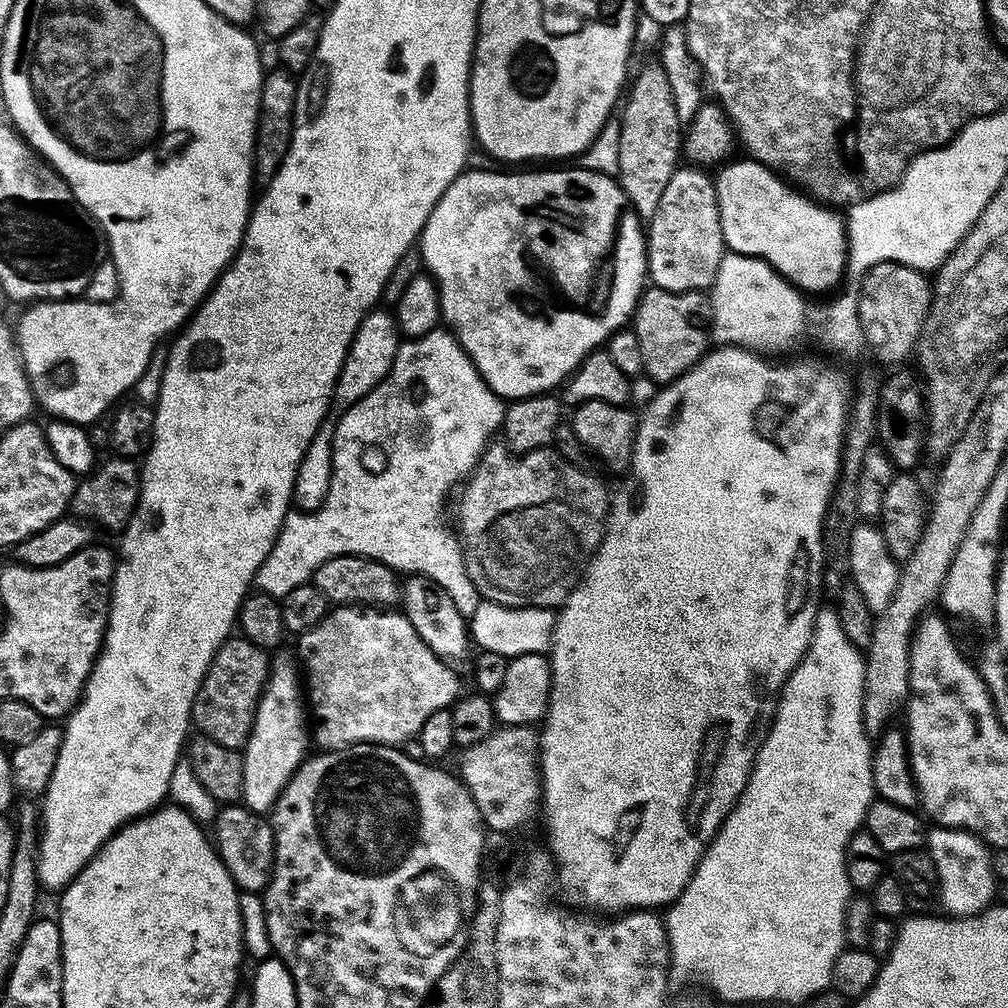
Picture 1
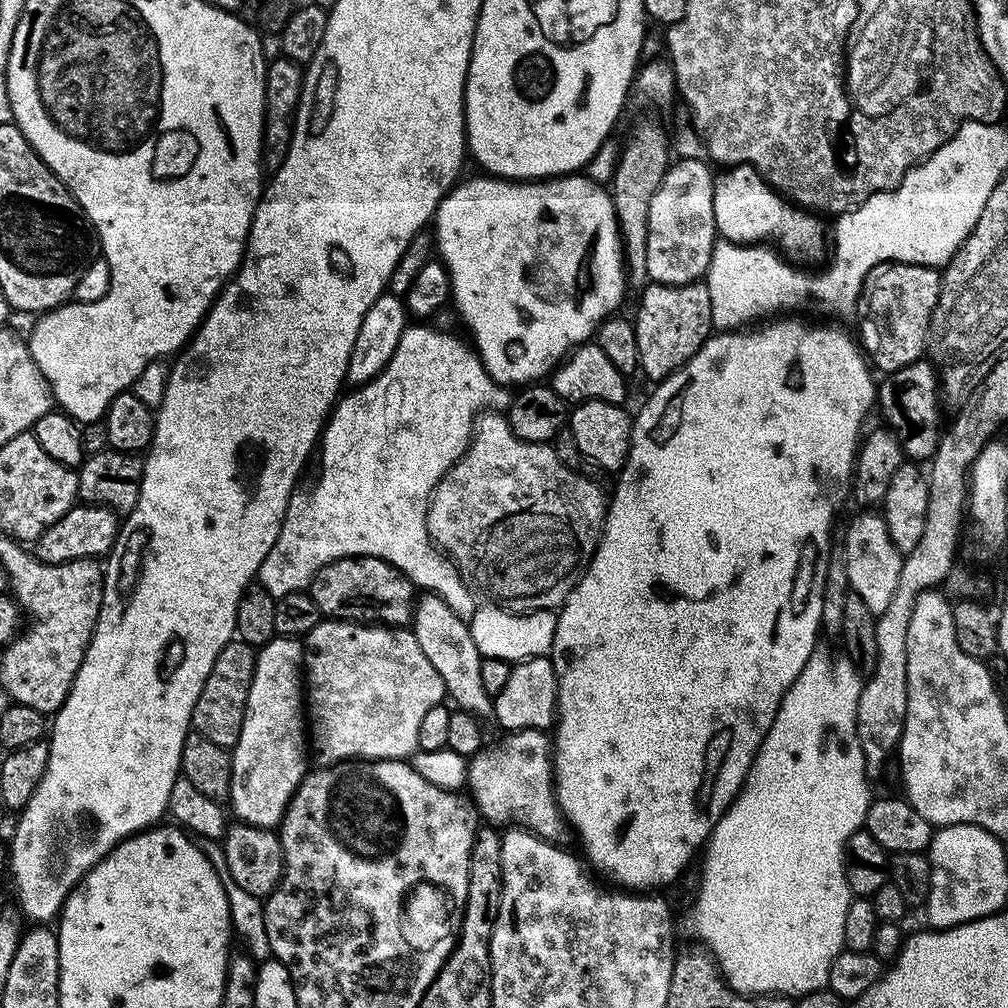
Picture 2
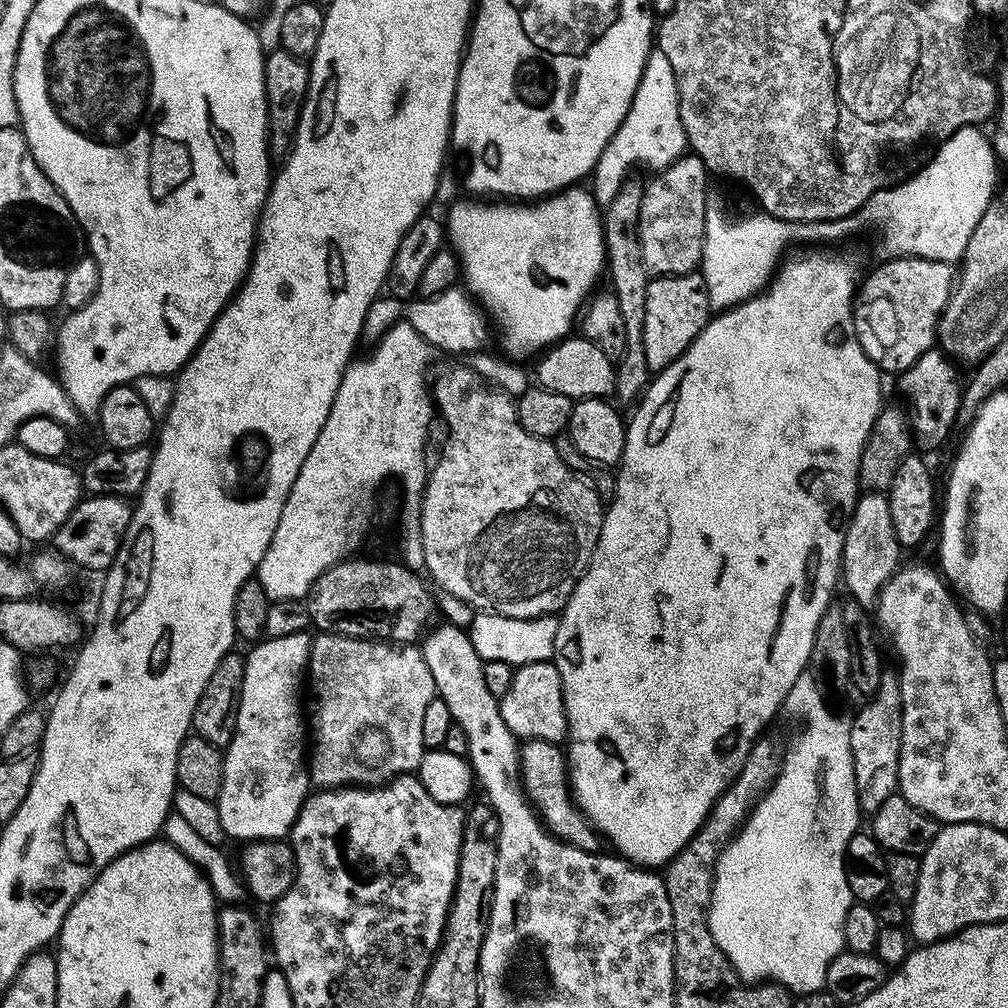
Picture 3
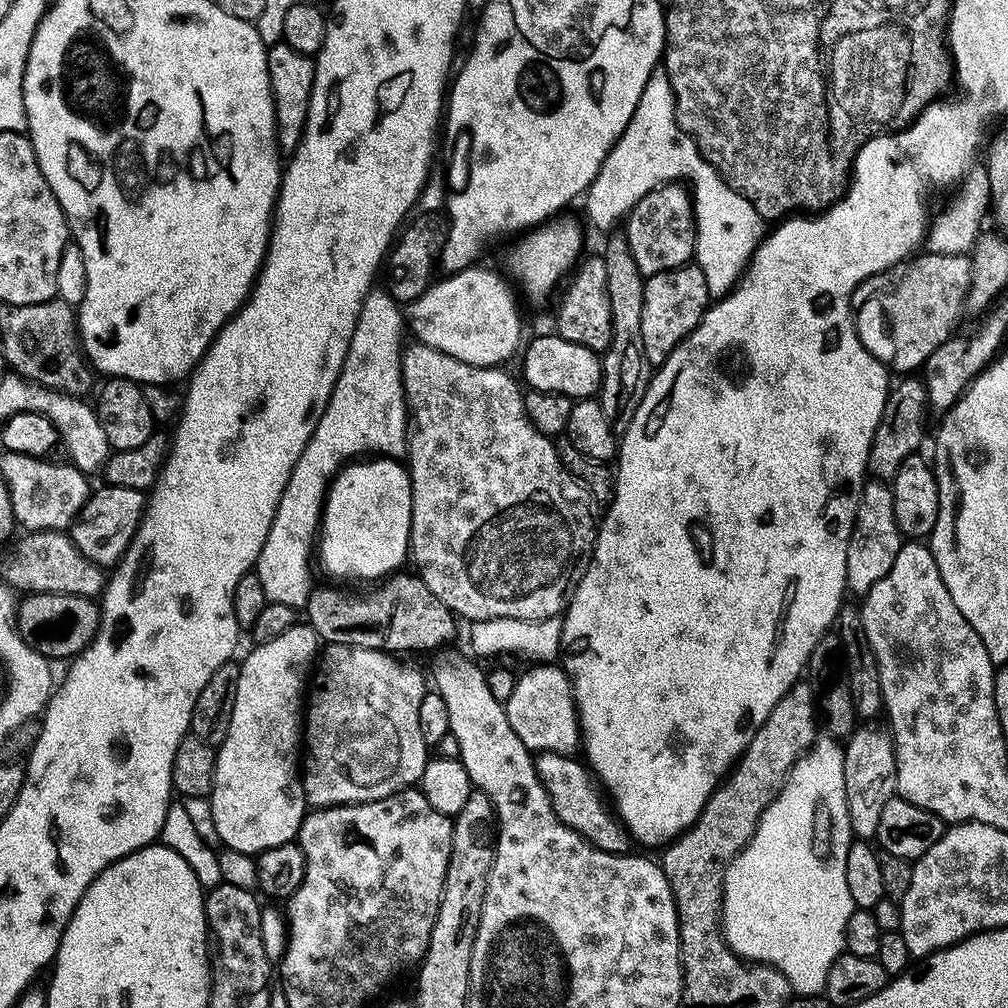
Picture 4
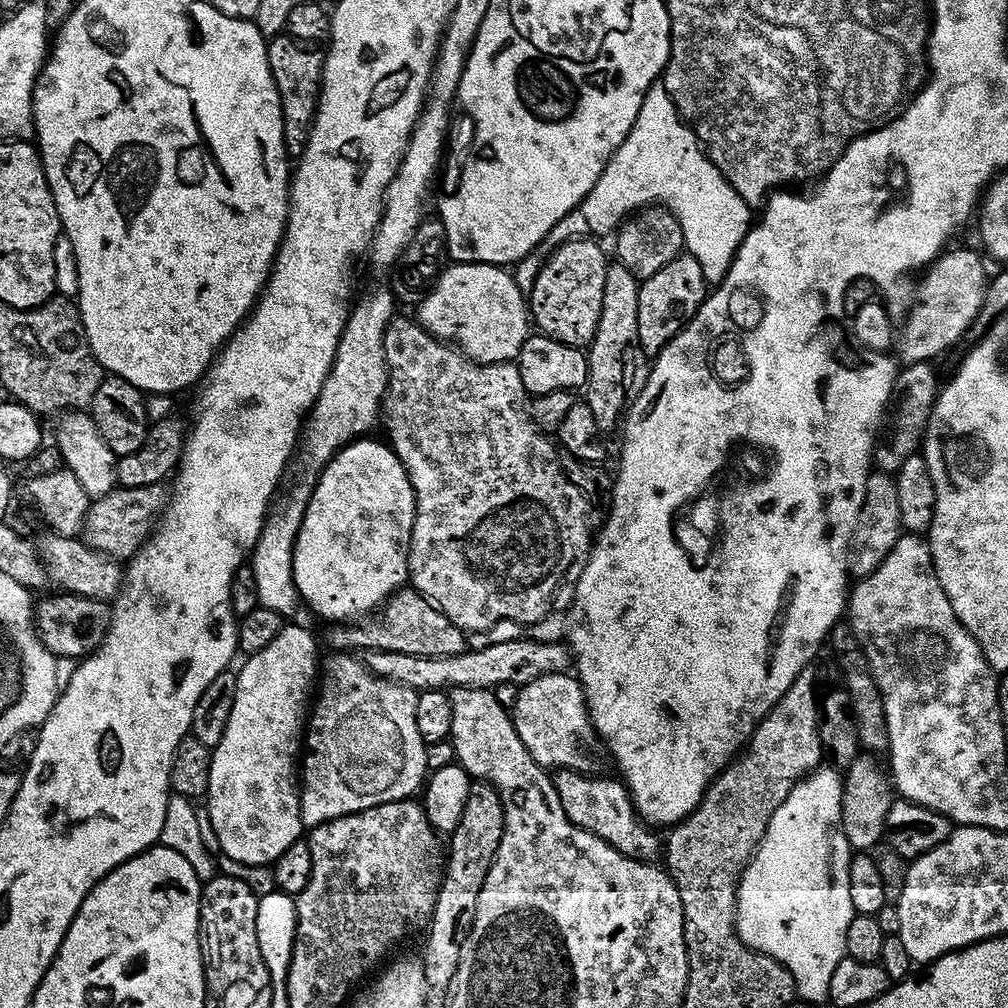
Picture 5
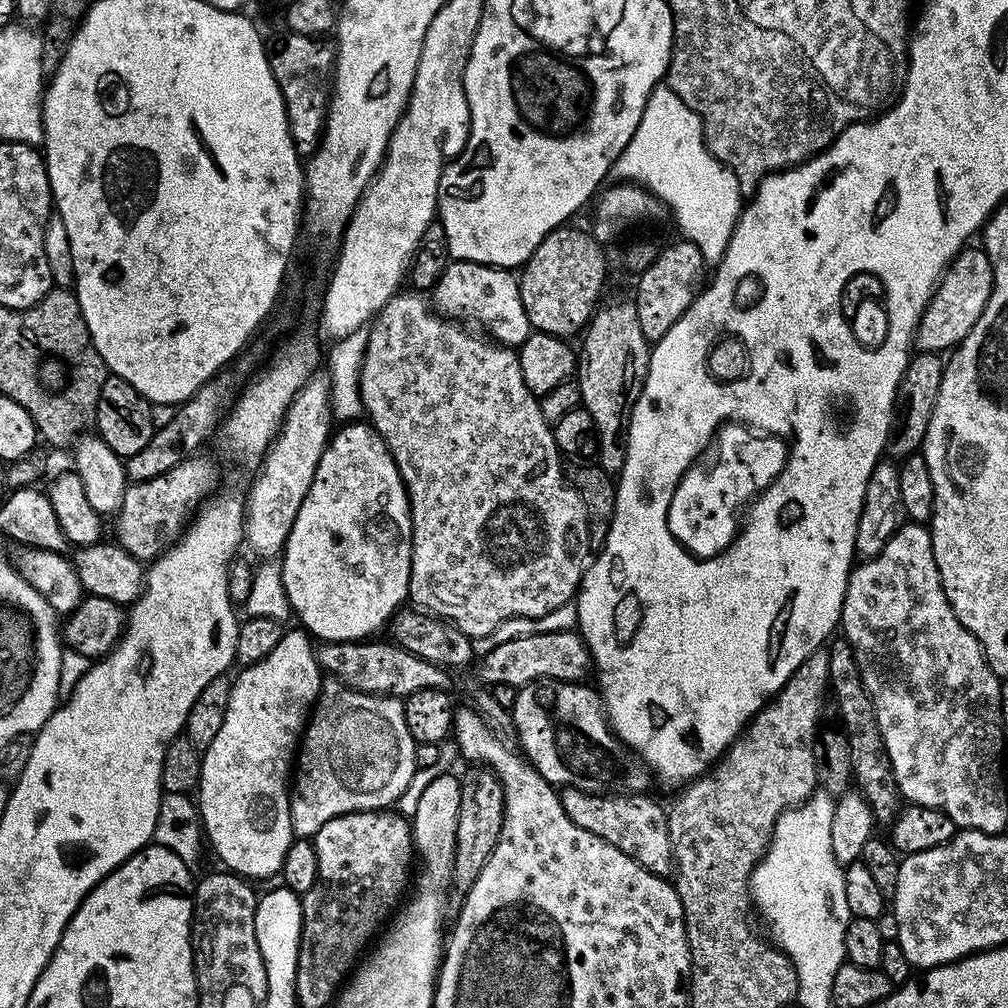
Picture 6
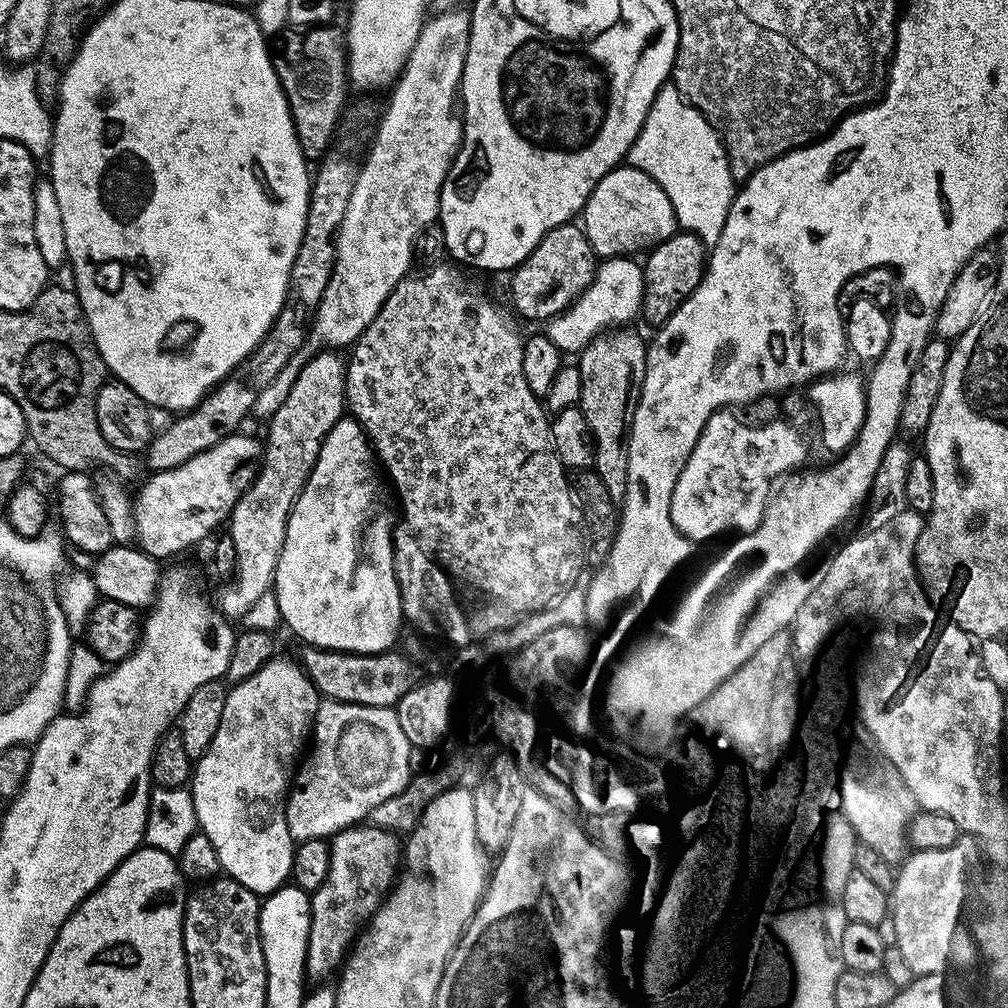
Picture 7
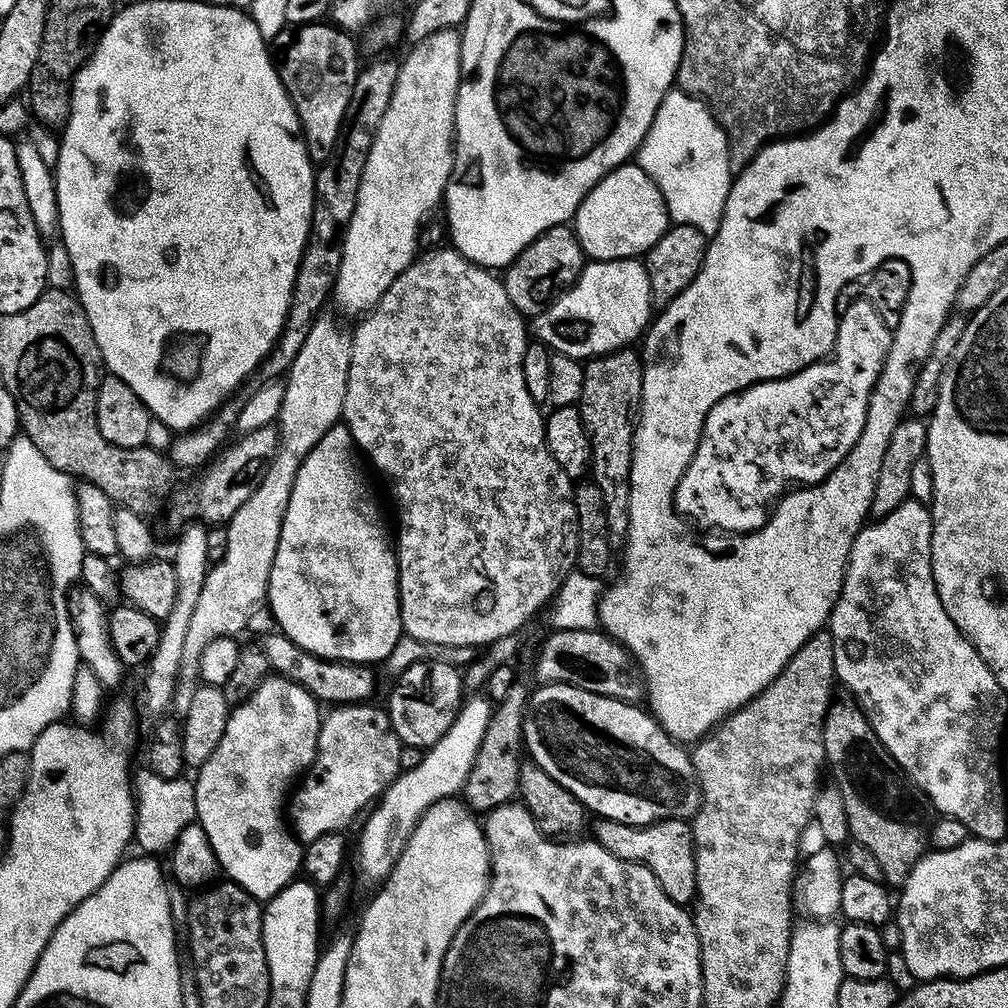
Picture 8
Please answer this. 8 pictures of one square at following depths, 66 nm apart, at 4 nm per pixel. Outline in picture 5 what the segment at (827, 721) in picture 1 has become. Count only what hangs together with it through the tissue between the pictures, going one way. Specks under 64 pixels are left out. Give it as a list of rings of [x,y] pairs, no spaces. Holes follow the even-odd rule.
[[[821,766],[797,780],[796,785],[790,790],[790,794],[782,802],[782,806],[778,806],[778,810],[774,810],[774,814],[766,826],[764,838],[757,846],[752,859],[740,873],[740,879],[736,886],[736,932],[739,934],[740,940],[746,946],[753,948],[755,952],[766,954],[777,960],[782,966],[786,966],[786,970],[790,970],[796,983],[797,997],[801,1000],[808,1000],[814,1006],[820,1006],[820,1003],[823,1005],[827,1001],[830,994],[830,977],[834,975],[838,962],[842,962],[842,958],[846,954],[846,926],[850,926],[854,915],[850,902],[850,862],[854,852],[848,846],[844,831],[840,829],[842,822],[841,798],[842,776],[835,767]]]

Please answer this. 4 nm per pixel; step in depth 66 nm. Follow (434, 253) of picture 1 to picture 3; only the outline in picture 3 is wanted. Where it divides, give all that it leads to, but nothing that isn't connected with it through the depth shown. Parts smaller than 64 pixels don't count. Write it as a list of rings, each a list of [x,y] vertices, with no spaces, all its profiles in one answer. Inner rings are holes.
[[[584,186],[565,188],[563,192],[535,202],[468,199],[472,200],[460,200],[448,212],[446,236],[451,251],[456,253],[460,261],[463,283],[464,280],[468,283],[467,291],[475,297],[480,308],[490,317],[491,323],[500,327],[500,344],[505,352],[503,355],[513,361],[524,362],[527,356],[535,357],[541,350],[559,344],[573,331],[586,301],[593,295],[592,287],[596,279],[605,275],[601,209],[596,203],[596,197]]]

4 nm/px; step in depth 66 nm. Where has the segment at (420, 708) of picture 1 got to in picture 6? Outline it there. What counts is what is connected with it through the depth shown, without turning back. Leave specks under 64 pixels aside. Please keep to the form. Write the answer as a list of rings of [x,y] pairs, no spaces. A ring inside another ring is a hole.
[[[325,679],[294,760],[294,779],[290,784],[290,822],[293,833],[300,838],[312,838],[323,824],[330,822],[330,818],[351,812],[384,810],[392,806],[411,786],[412,775],[417,775],[416,745],[406,726],[403,699],[359,692],[347,688],[338,680]]]

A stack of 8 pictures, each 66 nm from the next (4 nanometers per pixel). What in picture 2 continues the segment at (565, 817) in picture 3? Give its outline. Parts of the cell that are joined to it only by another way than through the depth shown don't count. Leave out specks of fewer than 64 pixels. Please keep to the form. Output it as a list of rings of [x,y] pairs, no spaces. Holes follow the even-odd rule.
[[[527,728],[508,732],[501,744],[492,749],[484,746],[468,760],[467,791],[476,806],[479,819],[488,826],[515,826],[525,832],[533,832],[538,838],[549,840],[561,846],[573,843],[574,833],[571,824],[565,820],[556,801],[556,777],[554,775],[554,740],[545,729]]]

